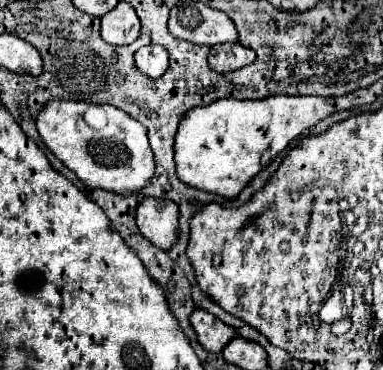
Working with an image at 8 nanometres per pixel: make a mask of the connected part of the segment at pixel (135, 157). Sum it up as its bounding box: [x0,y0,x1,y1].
[37,101,155,193]

